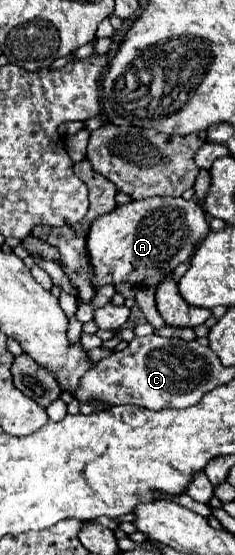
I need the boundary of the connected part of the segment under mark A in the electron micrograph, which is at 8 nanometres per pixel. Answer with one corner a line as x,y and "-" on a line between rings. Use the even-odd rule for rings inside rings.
148,197
140,201
130,201
128,205
116,207
112,213
106,213
92,221
90,233
88,233
88,255
90,263
94,267
94,285
118,285
118,283
130,283
136,287
156,287
160,279
168,273
172,273
182,261
186,261
200,239
204,239
210,233
206,215
196,199
182,199
182,197

